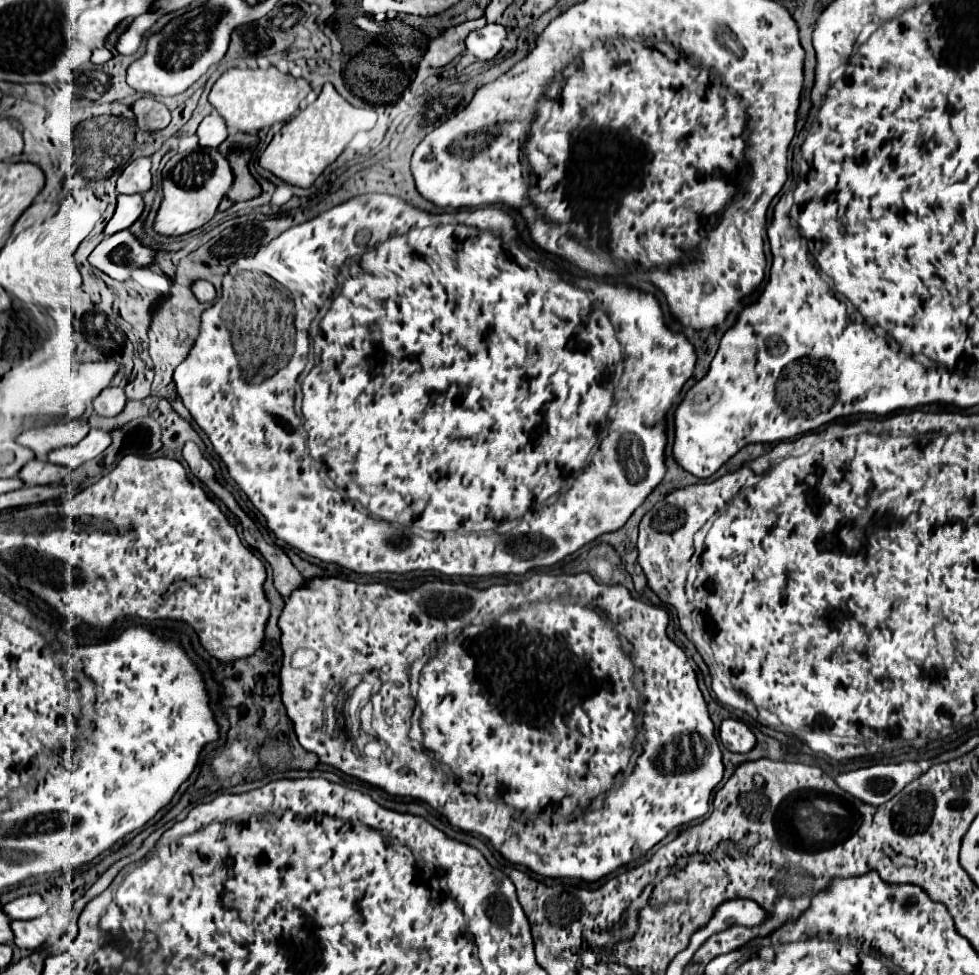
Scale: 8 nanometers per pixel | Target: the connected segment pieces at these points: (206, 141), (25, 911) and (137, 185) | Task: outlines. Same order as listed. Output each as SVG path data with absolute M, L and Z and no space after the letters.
M214 111L214 113L210 113L208 117L202 119L196 135L198 135L202 147L218 147L218 145L226 139L226 135L228 135L228 133L226 133L226 123L224 123L224 119Z
M24 895L4 905L4 911L10 919L34 919L46 913L46 903L40 895Z
M138 157L134 159L118 177L118 191L120 193L140 193L144 195L152 187L150 177L150 157Z

